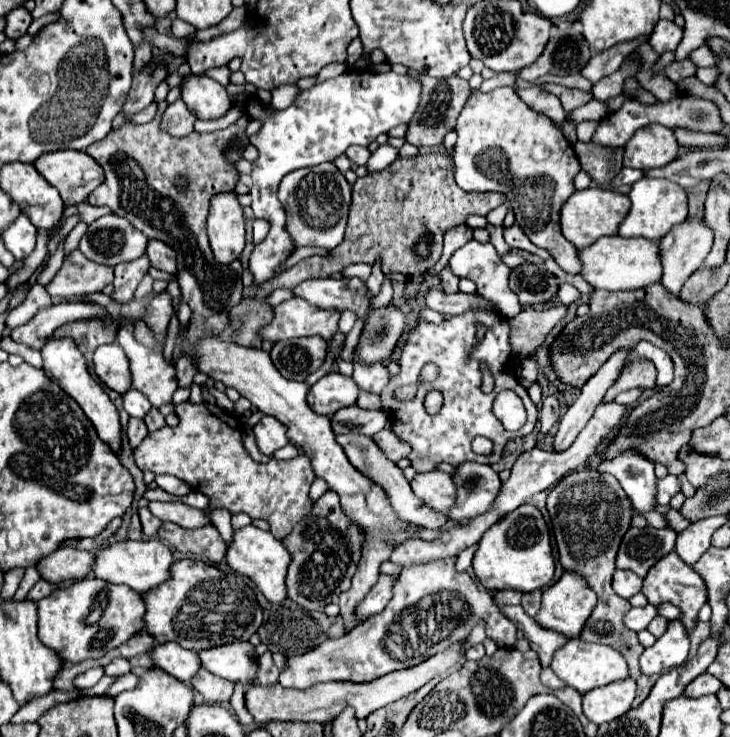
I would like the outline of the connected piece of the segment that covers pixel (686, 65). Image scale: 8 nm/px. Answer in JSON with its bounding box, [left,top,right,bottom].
[663,59,696,83]

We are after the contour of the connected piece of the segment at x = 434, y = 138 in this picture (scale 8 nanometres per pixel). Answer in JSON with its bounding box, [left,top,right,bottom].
[405,71,471,147]

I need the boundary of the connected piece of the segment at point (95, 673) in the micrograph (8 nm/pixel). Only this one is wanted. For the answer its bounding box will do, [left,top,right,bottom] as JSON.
[73,669,103,689]

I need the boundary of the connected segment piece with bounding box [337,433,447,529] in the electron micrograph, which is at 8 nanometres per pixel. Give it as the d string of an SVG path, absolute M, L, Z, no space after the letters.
M349 433L349 435L339 435L337 441L345 449L345 455L349 457L349 463L359 473L365 473L365 477L369 477L373 483L381 485L381 489L385 489L385 493L389 497L389 503L391 503L393 511L397 513L397 517L401 517L403 521L409 521L413 525L427 527L427 529L441 529L447 523L445 515L433 513L433 509L429 509L419 497L415 497L415 493L411 491L411 485L405 479L403 471L385 457L385 453L379 449L379 445L371 437L365 437L365 435L359 435L359 433Z

